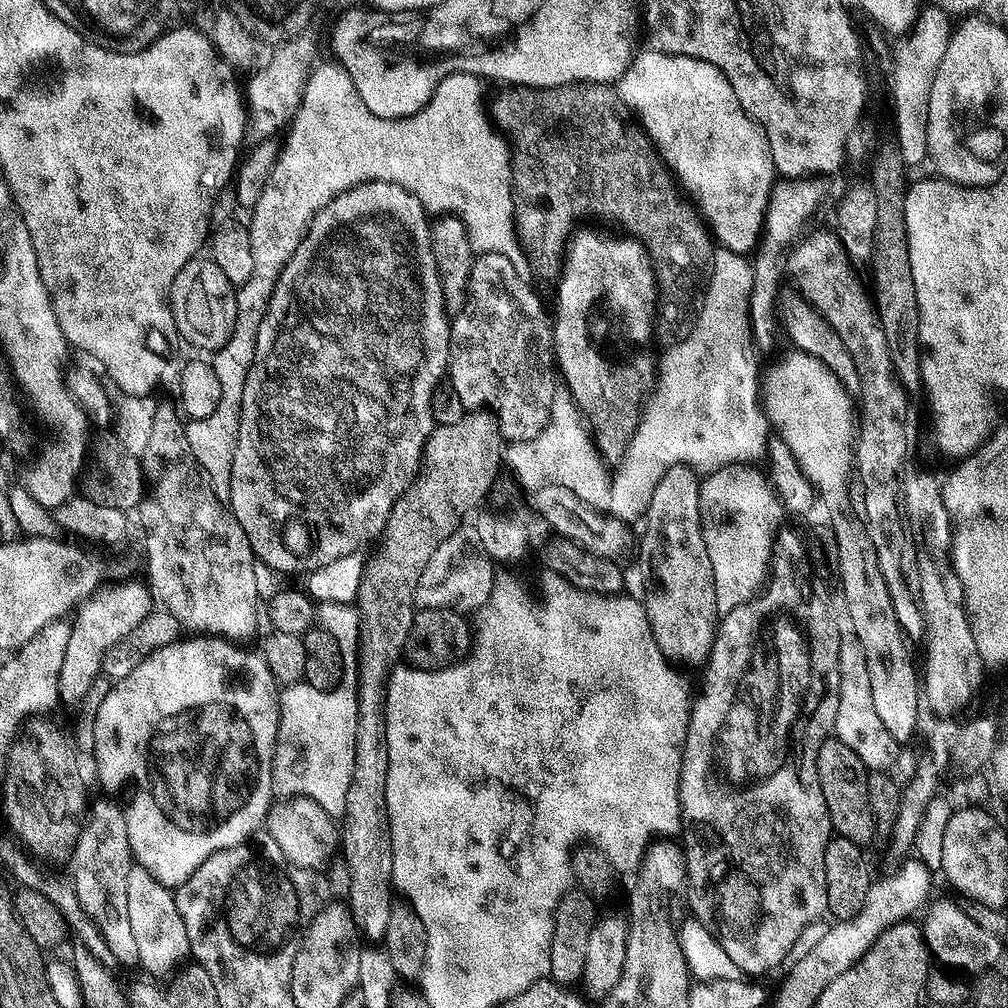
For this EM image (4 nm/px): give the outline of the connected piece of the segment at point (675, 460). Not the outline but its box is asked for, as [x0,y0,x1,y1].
[607,248,770,522]

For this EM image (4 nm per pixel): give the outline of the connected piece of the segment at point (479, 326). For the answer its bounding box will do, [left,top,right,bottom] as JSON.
[446,252,558,442]

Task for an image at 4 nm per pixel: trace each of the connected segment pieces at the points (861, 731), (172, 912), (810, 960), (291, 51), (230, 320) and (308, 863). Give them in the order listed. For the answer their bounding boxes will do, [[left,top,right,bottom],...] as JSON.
[[835,630,902,770],[126,866,189,972],[782,858,932,1004],[246,31,318,141],[170,258,236,354],[266,796,340,870]]

